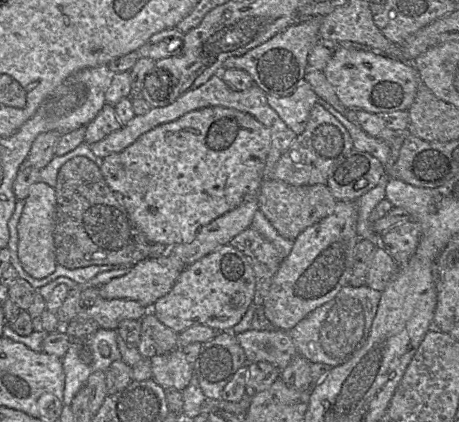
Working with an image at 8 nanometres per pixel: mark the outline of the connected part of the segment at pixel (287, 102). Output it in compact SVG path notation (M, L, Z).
M302 79L294 92L288 96L266 95L269 106L296 135L304 131L310 111L319 100L305 79Z

